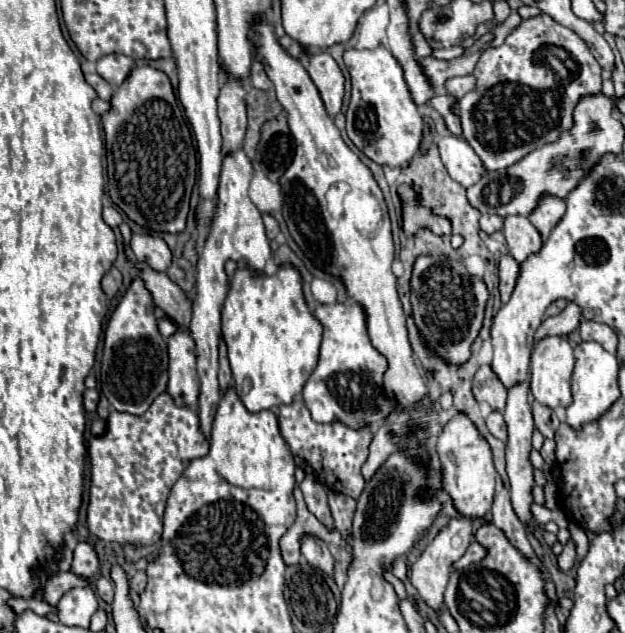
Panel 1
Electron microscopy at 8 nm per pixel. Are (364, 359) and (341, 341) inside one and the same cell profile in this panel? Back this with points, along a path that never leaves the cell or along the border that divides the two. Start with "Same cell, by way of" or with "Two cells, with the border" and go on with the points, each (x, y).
Same cell, by way of (343, 348)

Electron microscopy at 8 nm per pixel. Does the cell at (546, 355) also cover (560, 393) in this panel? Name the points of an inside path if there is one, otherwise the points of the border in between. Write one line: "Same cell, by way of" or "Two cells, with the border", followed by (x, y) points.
Same cell, by way of (554, 375)

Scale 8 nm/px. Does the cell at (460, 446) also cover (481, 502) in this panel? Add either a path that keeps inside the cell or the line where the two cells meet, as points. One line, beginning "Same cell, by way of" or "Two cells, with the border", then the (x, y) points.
Same cell, by way of (474, 474)

